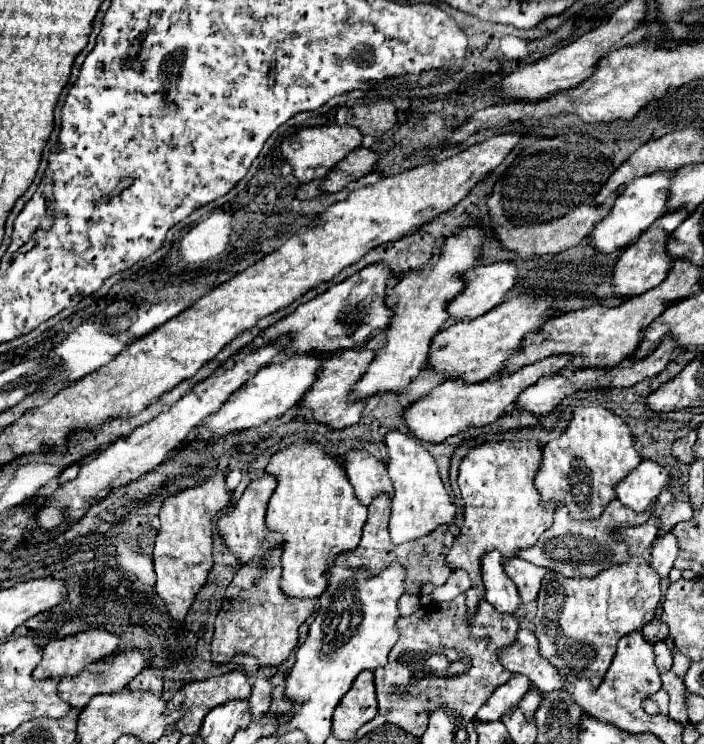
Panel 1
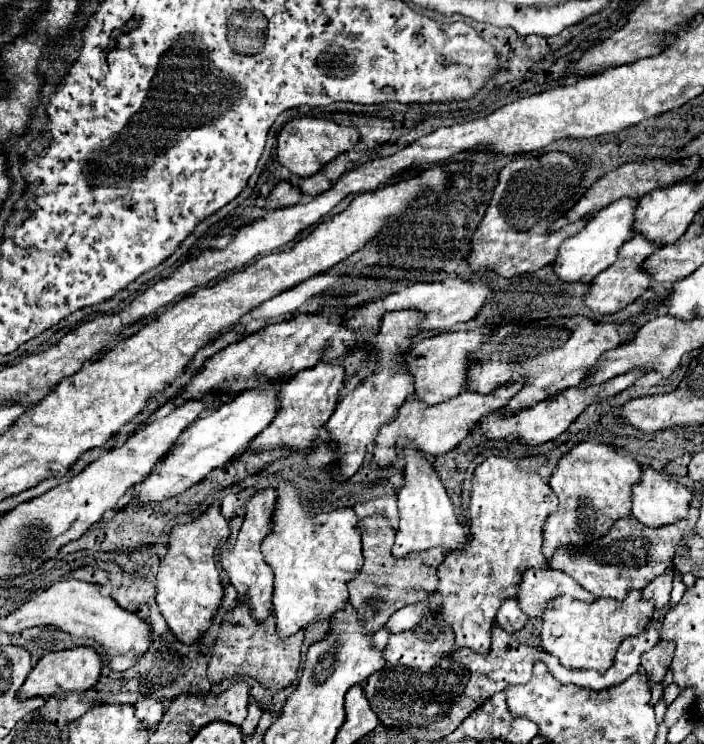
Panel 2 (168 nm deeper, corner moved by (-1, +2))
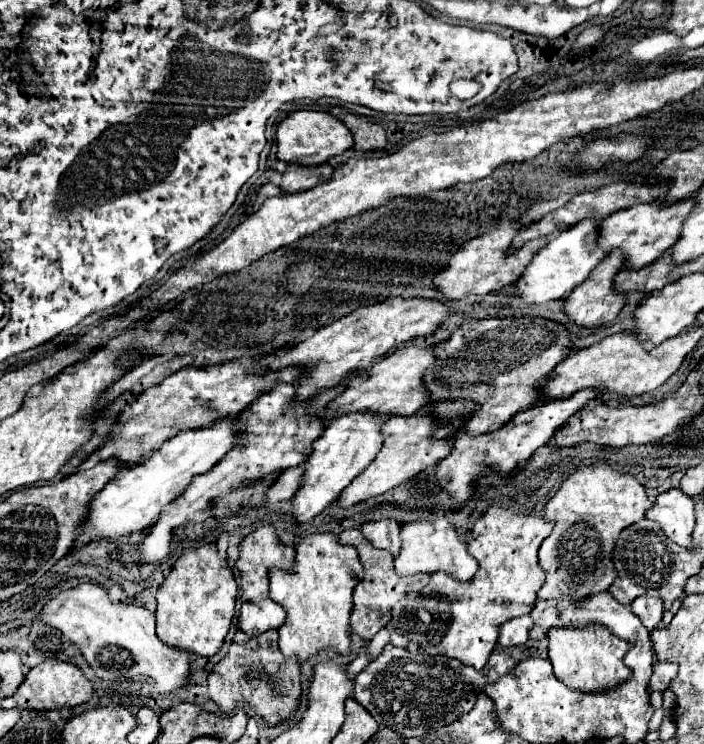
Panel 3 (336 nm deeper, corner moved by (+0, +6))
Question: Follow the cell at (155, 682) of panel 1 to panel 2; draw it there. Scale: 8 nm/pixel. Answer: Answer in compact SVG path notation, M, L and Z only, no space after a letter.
M146 694L146 696L140 696L138 702L134 704L136 708L136 716L142 720L144 726L148 728L154 728L160 720L162 720L162 712L164 712L164 706L158 698L154 698L152 694Z

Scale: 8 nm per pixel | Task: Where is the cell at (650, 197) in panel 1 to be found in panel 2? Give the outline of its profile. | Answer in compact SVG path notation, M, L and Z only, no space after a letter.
M624 196L616 202L612 202L610 206L606 206L604 210L600 210L586 224L584 230L580 230L576 236L568 238L560 246L560 252L554 260L554 270L556 270L558 278L566 280L566 282L576 282L576 280L590 282L596 274L600 274L602 270L612 266L616 262L618 250L622 248L622 244L628 242L630 238L634 238L634 234L636 234L636 230L634 230L634 210L636 208L638 208L638 198Z

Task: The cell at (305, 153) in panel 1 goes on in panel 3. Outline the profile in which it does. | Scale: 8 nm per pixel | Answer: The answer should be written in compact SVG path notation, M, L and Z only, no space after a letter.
M299 110L291 112L285 120L277 126L277 158L287 164L299 164L299 166L317 166L325 164L329 158L343 154L353 146L353 136L341 120L331 116L329 112L309 112Z

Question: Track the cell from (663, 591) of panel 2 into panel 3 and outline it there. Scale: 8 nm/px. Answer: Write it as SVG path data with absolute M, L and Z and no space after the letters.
M639 596L633 604L631 604L633 612L641 618L643 626L647 630L653 630L661 624L661 616L663 616L663 602L657 596Z

